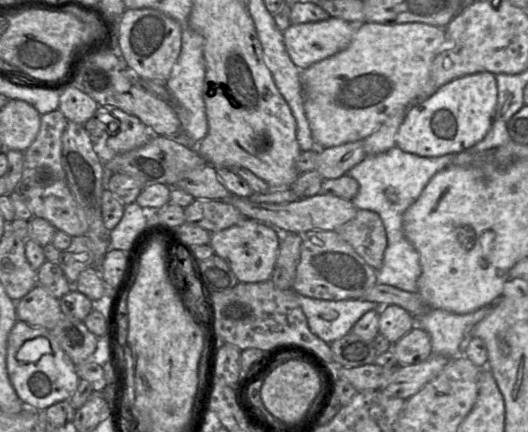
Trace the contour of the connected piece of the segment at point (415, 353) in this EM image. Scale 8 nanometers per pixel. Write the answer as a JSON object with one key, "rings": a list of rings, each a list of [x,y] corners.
{"rings":[[[413,327],[393,344],[398,365],[413,365],[432,355],[430,335],[420,327]]]}

